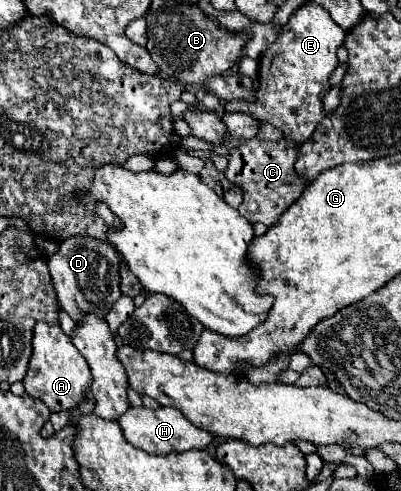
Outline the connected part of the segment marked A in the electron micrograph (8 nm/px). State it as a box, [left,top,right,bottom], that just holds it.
[23,322,91,412]

